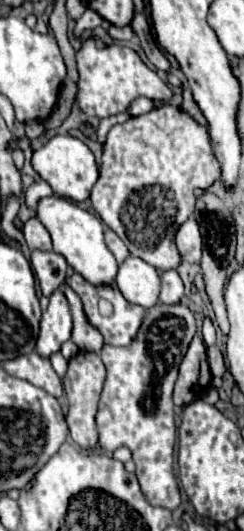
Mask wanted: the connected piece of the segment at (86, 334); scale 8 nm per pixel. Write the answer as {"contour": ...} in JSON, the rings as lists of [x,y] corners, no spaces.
{"contour":[[[66,284],[60,286],[60,290],[64,292],[68,304],[70,304],[70,312],[72,312],[72,318],[74,318],[74,330],[72,330],[72,340],[74,344],[82,350],[82,352],[100,352],[104,342],[102,342],[102,336],[96,328],[92,328],[86,318],[84,318],[84,312],[82,312],[82,302],[80,298],[74,294],[74,290]]]}

